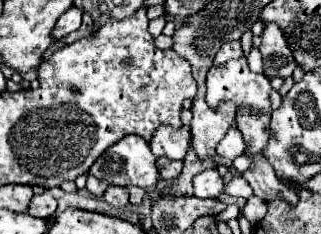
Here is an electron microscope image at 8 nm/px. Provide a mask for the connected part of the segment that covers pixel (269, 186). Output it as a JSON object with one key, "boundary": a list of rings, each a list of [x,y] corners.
{"boundary":[[[246,148],[244,156],[254,160],[252,166],[246,172],[242,172],[242,176],[252,186],[254,196],[262,198],[264,202],[282,198],[282,200],[290,200],[290,204],[294,204],[294,200],[298,200],[298,194],[296,194],[294,188],[288,188],[286,184],[278,182],[274,168],[270,166],[270,162],[262,154],[250,154],[248,148]]]}

